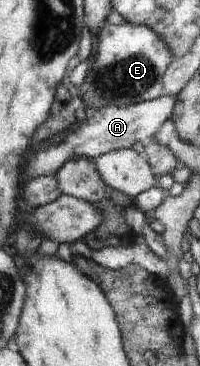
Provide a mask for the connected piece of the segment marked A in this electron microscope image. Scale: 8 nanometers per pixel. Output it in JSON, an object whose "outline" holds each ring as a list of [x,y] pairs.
{"outline":[[[162,93],[158,96],[158,99],[151,99],[146,101],[141,101],[140,103],[135,103],[126,107],[122,106],[116,106],[114,104],[110,106],[106,106],[103,108],[85,108],[86,112],[86,120],[80,125],[76,125],[74,130],[70,130],[67,137],[61,141],[58,144],[48,144],[45,146],[45,148],[42,148],[30,161],[27,165],[27,168],[25,169],[25,173],[29,175],[30,179],[37,178],[38,176],[54,176],[55,173],[70,159],[70,158],[86,158],[86,159],[96,159],[99,155],[111,152],[112,150],[121,150],[121,149],[128,149],[131,148],[134,143],[138,143],[140,141],[141,143],[145,144],[150,139],[154,139],[156,132],[160,129],[160,127],[163,126],[163,123],[171,117],[172,115],[172,109],[174,109],[176,103],[176,97],[168,97],[168,95]]]}

